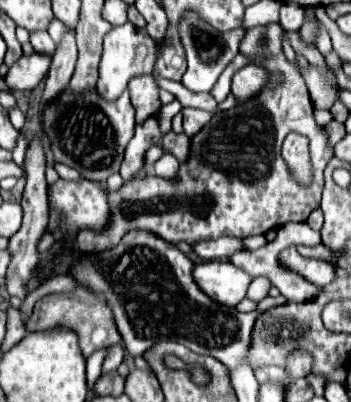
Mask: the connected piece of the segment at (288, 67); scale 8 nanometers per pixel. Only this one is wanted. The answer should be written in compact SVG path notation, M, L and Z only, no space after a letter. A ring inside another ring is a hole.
M280 22L246 30L240 54L268 72L268 84L232 110L218 110L212 120L190 138L188 160L180 164L174 182L148 174L132 180L132 184L124 184L116 192L108 192L112 208L110 228L104 234L80 232L80 252L94 254L114 248L130 228L148 230L172 244L182 240L196 244L198 240L220 236L264 235L288 222L304 222L308 214L320 206L324 188L322 172L334 154L326 144L324 128L314 120L314 106L298 68L284 56L282 34L284 28ZM288 132L300 132L310 138L312 182L308 186L298 184L282 160L280 148Z

